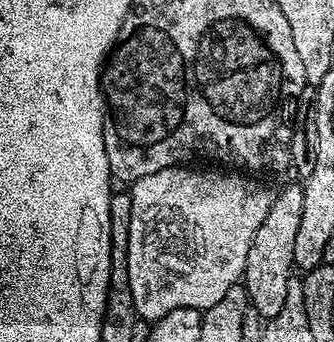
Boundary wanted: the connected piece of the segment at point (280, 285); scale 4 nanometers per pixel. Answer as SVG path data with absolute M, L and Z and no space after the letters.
M300 184L289 185L281 190L278 188L271 203L271 211L267 211L267 219L263 219L259 231L255 231L255 239L251 239L243 284L252 312L254 309L261 319L277 315L286 302L287 281L295 269L295 235L299 231L299 219L303 216L304 194L305 190Z

